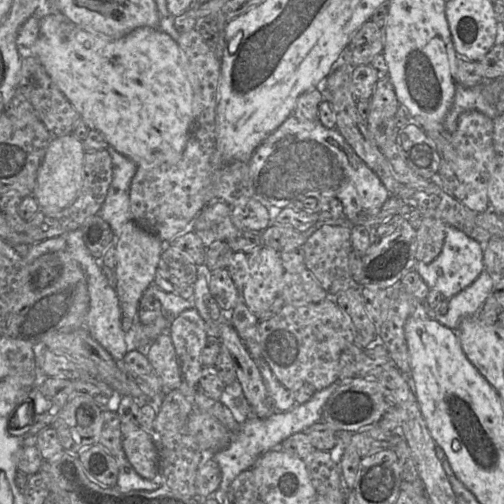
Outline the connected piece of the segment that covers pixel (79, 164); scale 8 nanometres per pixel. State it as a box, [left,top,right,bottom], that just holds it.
[32,134,84,214]

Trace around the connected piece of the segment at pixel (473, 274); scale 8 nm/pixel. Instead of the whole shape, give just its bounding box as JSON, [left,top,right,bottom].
[415,227,485,299]

